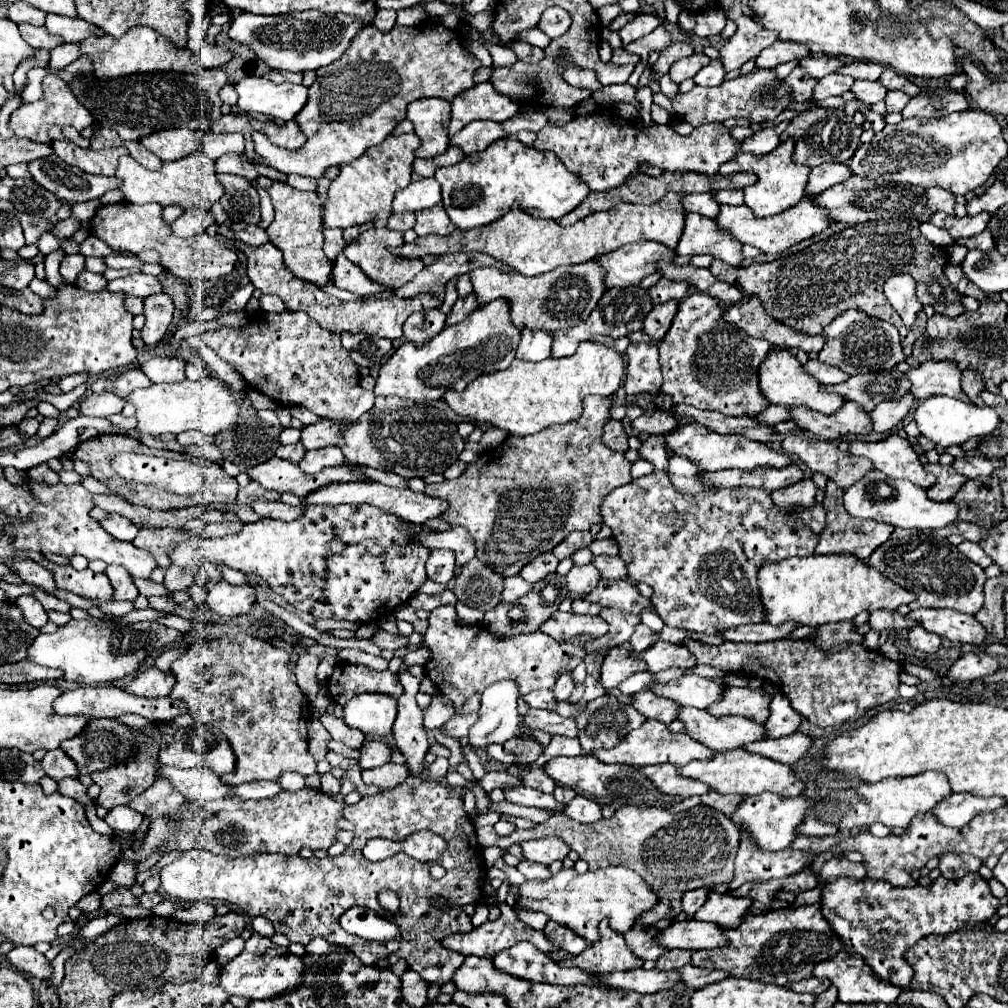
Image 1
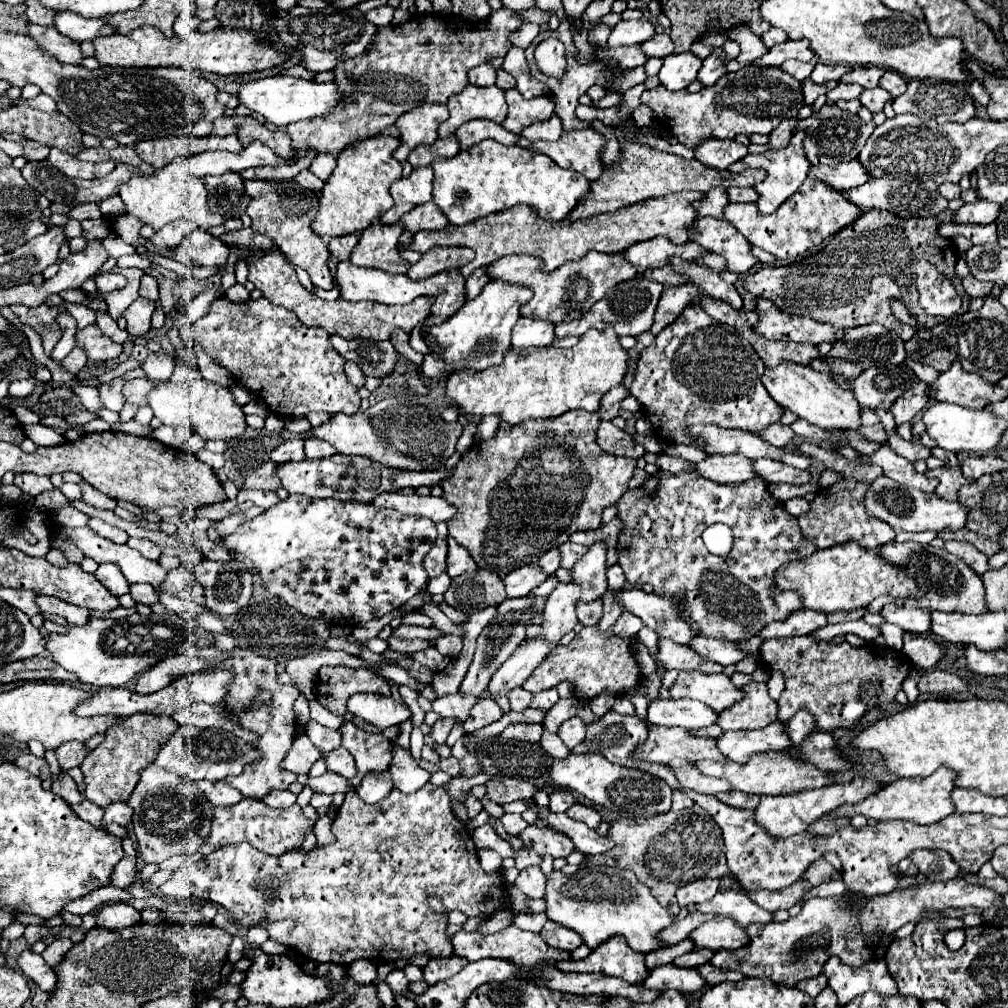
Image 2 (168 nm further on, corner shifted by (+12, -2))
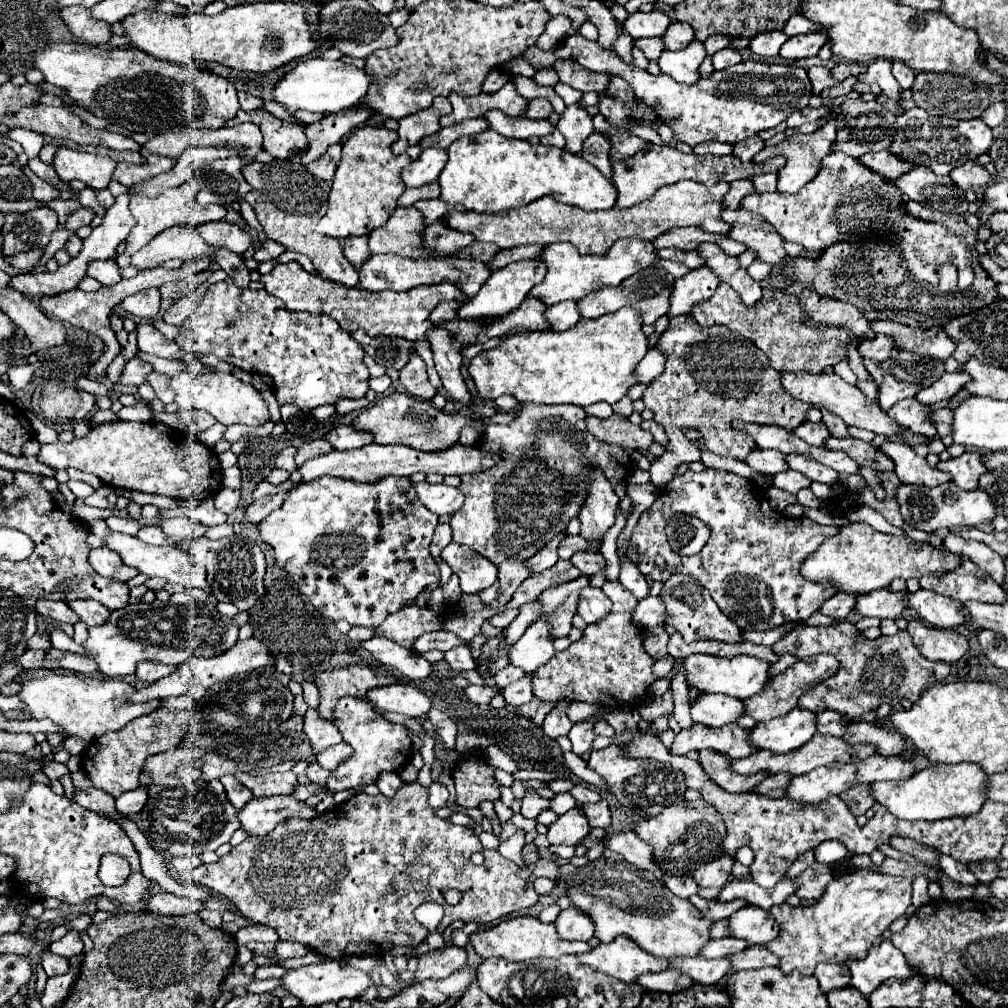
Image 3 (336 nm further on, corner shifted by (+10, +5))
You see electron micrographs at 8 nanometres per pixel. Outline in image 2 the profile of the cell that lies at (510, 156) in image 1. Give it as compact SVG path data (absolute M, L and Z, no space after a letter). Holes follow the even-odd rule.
M482 140L466 152L452 158L434 160L434 204L450 224L468 224L494 212L528 204L540 218L560 222L588 192L588 180L572 170L562 170L546 154L514 146L502 146L496 140Z

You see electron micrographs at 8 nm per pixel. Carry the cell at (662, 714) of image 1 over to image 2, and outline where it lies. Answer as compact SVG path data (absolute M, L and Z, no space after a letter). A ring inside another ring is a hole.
M656 698L648 706L646 720L658 726L680 726L686 730L714 724L718 714L698 700L664 700Z

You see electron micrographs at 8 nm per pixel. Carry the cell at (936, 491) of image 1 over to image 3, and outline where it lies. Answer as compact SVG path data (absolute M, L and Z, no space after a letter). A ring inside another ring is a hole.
M966 451L964 455L950 459L946 463L938 465L940 471L952 473L952 481L962 487L962 489L976 489L978 487L978 477L986 473L986 465L982 463L982 455L978 451Z

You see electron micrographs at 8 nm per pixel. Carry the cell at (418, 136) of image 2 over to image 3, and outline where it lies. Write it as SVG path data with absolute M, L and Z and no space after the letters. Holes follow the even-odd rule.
M436 97L432 107L422 109L414 115L408 115L400 119L400 129L398 129L398 141L392 145L392 151L396 155L406 153L410 145L418 145L422 137L434 135L440 131L440 117L448 115L452 111L452 105L446 97Z

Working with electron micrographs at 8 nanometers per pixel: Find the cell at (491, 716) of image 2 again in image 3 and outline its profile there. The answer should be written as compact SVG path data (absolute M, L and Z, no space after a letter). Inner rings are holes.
M528 673L524 679L508 685L504 689L504 693L502 693L506 703L510 703L510 705L524 705L524 703L528 703L532 699L532 695L534 695L532 693L532 677L534 677L534 673L532 675Z

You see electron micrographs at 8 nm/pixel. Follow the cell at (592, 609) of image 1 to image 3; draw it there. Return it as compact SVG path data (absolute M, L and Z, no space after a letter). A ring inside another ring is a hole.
M584 587L580 593L580 601L578 601L578 615L586 621L586 623L596 623L600 621L608 611L610 611L610 599L602 593L602 589L596 587Z

